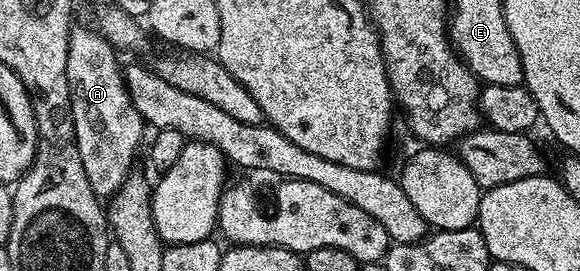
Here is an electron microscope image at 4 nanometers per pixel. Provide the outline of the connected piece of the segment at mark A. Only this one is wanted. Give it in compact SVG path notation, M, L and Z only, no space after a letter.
M75 24L70 30L70 42L68 43L68 83L70 84L70 98L72 99L72 123L76 127L76 147L80 147L80 163L84 163L84 175L88 175L88 183L92 183L92 191L100 199L109 199L117 193L118 189L131 176L134 165L134 156L138 153L138 148L143 148L144 137L142 141L142 129L144 130L144 122L142 116L136 111L136 107L130 98L130 92L126 86L123 66L118 66L119 54L113 45L108 43L108 39L98 32L97 28L90 27L85 29L84 26Z

